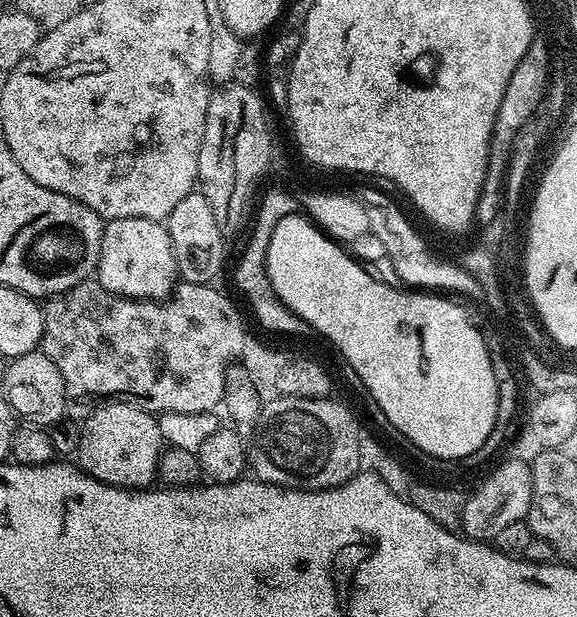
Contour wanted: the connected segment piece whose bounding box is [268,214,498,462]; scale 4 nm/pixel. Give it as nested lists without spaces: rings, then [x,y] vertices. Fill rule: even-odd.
[[[295,214],[282,218],[274,228],[273,237],[270,238],[268,254],[269,280],[271,280],[277,296],[298,319],[304,319],[308,323],[313,333],[321,332],[344,355],[343,363],[357,371],[358,378],[365,384],[365,393],[368,396],[372,395],[372,400],[380,407],[381,414],[405,436],[404,440],[409,445],[418,447],[425,454],[444,461],[464,462],[467,461],[467,456],[475,457],[486,442],[488,435],[492,433],[498,414],[498,386],[494,378],[492,352],[486,348],[479,327],[474,320],[472,324],[471,318],[455,304],[455,299],[444,294],[429,294],[424,290],[402,290],[404,292],[399,292],[398,289],[391,288],[390,285],[383,284],[380,280],[375,280],[366,269],[359,268],[340,248],[344,249],[336,240],[321,231],[307,215]]]

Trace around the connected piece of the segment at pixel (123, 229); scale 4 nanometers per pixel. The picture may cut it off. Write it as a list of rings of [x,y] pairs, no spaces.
[[[133,216],[107,221],[104,226],[100,260],[96,263],[95,275],[103,288],[119,296],[128,296],[131,300],[162,300],[171,297],[172,289],[178,283],[178,273],[167,227],[159,220]]]

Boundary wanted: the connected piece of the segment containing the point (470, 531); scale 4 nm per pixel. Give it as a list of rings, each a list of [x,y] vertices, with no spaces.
[[[527,459],[504,460],[479,484],[480,481],[471,489],[472,497],[464,509],[462,532],[469,540],[492,542],[505,526],[524,520],[532,509],[531,463]]]

